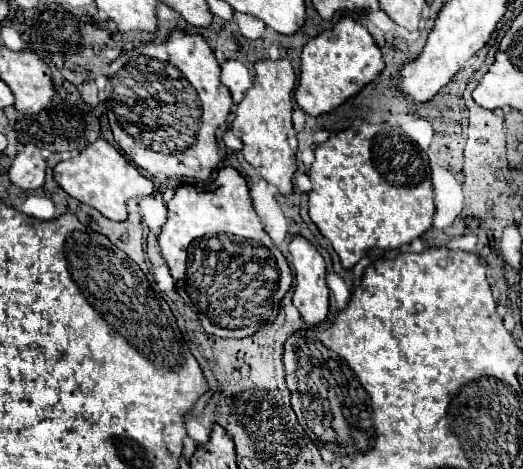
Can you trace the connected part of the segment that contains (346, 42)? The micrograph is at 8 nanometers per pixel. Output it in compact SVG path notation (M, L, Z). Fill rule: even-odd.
M343 16L331 32L321 32L303 46L301 78L295 90L295 102L313 118L329 114L349 98L357 96L363 86L367 86L381 74L383 68L383 54L371 34L349 16Z

